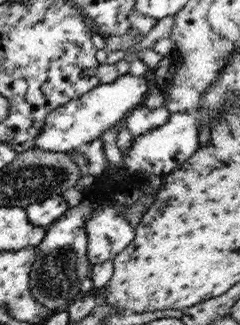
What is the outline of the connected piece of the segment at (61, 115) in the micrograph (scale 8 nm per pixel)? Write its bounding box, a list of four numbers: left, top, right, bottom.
[34,73,150,153]

